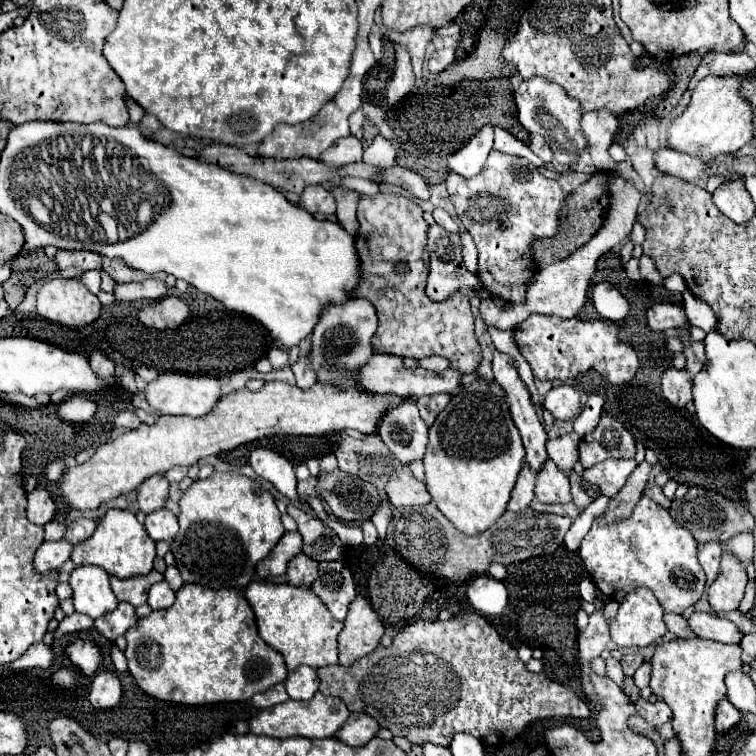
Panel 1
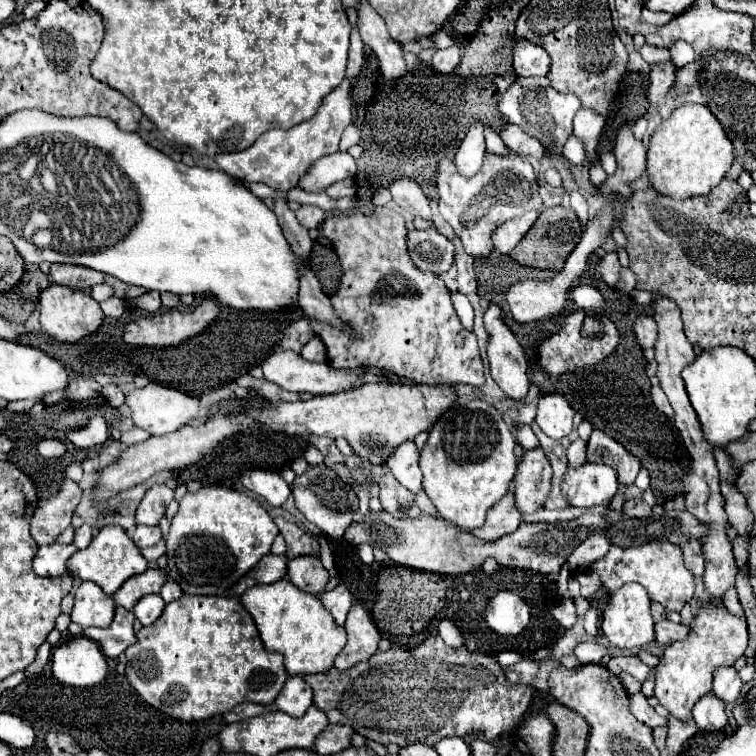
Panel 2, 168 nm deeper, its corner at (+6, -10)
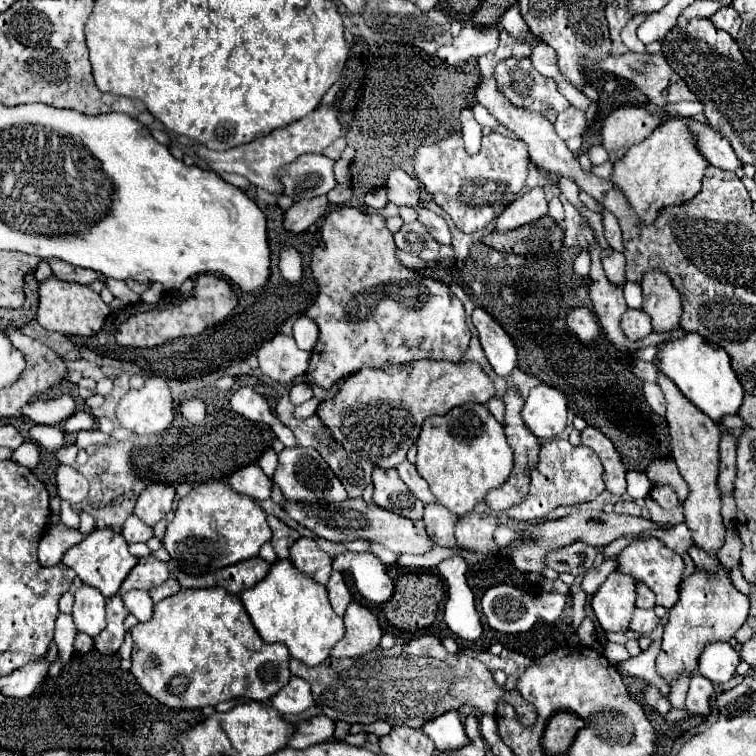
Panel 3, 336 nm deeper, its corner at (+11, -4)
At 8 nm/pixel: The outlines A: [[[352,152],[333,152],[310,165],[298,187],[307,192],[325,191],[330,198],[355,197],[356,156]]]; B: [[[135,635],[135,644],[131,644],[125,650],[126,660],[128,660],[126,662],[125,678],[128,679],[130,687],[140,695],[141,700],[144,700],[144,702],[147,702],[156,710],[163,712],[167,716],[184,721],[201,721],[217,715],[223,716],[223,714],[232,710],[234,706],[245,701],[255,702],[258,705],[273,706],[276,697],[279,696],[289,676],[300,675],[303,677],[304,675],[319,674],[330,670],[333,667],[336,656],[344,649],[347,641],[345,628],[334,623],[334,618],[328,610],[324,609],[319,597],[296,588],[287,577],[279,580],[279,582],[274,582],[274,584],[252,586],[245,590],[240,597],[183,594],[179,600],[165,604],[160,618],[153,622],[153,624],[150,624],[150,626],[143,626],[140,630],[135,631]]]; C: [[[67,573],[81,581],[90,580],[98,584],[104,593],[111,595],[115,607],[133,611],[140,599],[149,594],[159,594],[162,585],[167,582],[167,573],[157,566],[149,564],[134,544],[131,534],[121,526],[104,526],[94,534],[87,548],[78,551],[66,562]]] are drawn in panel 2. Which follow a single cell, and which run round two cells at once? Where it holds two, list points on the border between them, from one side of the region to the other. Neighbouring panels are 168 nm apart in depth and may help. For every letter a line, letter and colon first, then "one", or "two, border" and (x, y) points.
A: two, border (353, 179), (345, 177), (331, 183), (324, 190)
B: two, border (239, 597), (261, 643), (269, 651), (281, 655), (283, 668), (289, 675)
C: two, border (150, 564), (144, 571), (134, 574), (127, 579), (111, 595)

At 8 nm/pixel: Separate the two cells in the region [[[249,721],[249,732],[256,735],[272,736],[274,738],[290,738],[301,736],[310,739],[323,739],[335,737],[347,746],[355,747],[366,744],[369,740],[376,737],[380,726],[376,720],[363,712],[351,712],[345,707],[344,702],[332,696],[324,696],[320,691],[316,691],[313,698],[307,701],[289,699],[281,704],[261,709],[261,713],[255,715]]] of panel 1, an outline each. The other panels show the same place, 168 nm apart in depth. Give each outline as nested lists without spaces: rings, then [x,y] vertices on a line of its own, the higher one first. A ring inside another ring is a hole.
[[[316,691],[313,698],[307,701],[298,701],[289,699],[281,704],[261,709],[261,713],[255,715],[249,721],[249,732],[256,735],[272,736],[274,738],[290,738],[301,736],[310,739],[323,739],[335,737],[338,729],[342,727],[345,720],[347,720],[350,711],[345,707],[344,702],[332,696],[324,696],[320,691]]]
[[[351,712],[342,727],[336,732],[335,738],[347,746],[362,746],[375,738],[378,730],[380,726],[368,714]]]

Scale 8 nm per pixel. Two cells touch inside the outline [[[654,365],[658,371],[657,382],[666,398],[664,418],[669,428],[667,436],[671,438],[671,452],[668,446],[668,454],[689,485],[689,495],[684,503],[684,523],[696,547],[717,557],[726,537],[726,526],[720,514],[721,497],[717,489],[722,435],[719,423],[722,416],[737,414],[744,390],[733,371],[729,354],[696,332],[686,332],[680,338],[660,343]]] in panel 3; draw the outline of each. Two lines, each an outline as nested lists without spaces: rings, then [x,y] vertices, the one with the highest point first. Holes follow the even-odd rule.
[[[686,332],[680,338],[667,339],[660,343],[654,365],[658,373],[677,385],[683,396],[714,423],[719,424],[722,416],[737,414],[739,411],[744,390],[733,371],[729,354],[696,332]]]
[[[658,373],[657,382],[666,398],[664,418],[669,428],[667,436],[671,438],[671,452],[668,446],[668,454],[675,462],[681,477],[689,485],[689,495],[684,503],[684,523],[689,528],[696,547],[704,549],[712,557],[717,557],[726,537],[726,526],[720,514],[721,497],[717,489],[719,443],[722,435],[720,425],[693,406],[677,385],[665,375]]]

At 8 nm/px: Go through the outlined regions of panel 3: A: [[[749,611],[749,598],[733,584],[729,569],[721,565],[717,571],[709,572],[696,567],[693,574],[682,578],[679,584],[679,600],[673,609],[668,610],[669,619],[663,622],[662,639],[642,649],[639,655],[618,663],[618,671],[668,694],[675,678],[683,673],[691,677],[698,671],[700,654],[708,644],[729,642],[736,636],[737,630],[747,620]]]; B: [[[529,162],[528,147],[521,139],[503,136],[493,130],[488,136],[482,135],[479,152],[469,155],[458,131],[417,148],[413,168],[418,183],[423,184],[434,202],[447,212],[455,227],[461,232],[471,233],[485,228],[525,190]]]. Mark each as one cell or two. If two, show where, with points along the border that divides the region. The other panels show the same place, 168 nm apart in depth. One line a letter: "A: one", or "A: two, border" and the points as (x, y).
A: two, border (661, 640), (660, 649), (655, 659), (655, 667), (669, 685)
B: one

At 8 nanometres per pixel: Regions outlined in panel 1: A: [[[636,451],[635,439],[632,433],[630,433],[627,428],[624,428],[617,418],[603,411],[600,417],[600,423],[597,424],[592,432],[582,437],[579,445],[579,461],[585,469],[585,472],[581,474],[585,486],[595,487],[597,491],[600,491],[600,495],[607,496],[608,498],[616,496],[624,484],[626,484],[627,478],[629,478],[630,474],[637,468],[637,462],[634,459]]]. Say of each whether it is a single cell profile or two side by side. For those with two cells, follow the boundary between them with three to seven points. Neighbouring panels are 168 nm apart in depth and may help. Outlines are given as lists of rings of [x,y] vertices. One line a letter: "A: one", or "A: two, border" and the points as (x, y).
A: two, border (633, 459), (611, 457), (584, 468)

